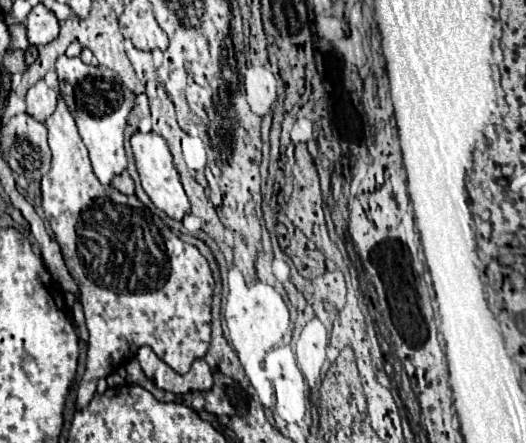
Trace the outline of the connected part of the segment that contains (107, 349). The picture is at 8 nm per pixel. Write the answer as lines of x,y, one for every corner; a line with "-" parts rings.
62,99
46,127
52,167
42,177
42,209
80,287
90,333
86,371
76,399
76,407
82,409
96,393
98,379
128,363
144,345
176,373
188,373
192,361
204,357
210,347
214,277
202,253
174,235
134,195
128,197
96,179
88,149

